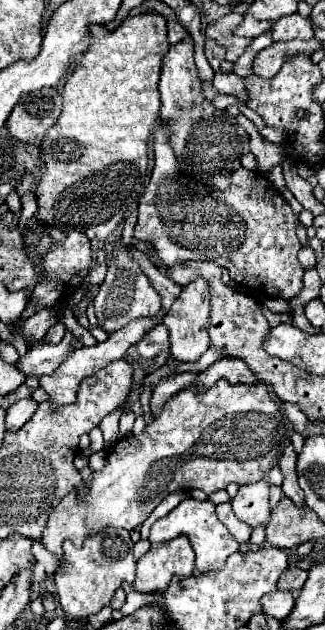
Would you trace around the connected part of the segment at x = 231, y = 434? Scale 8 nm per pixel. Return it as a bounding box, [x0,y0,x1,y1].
[40,380,294,580]

